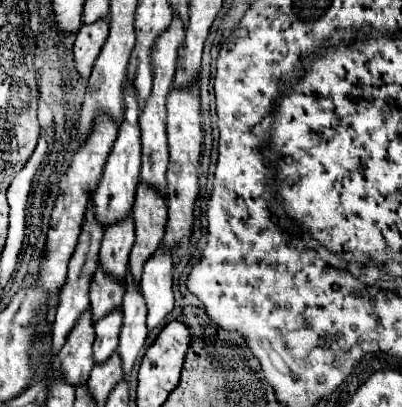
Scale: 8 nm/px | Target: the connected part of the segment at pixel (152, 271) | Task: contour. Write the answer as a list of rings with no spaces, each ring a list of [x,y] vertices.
[[[162,245],[144,263],[140,289],[148,305],[148,329],[154,329],[174,307],[172,257]]]

